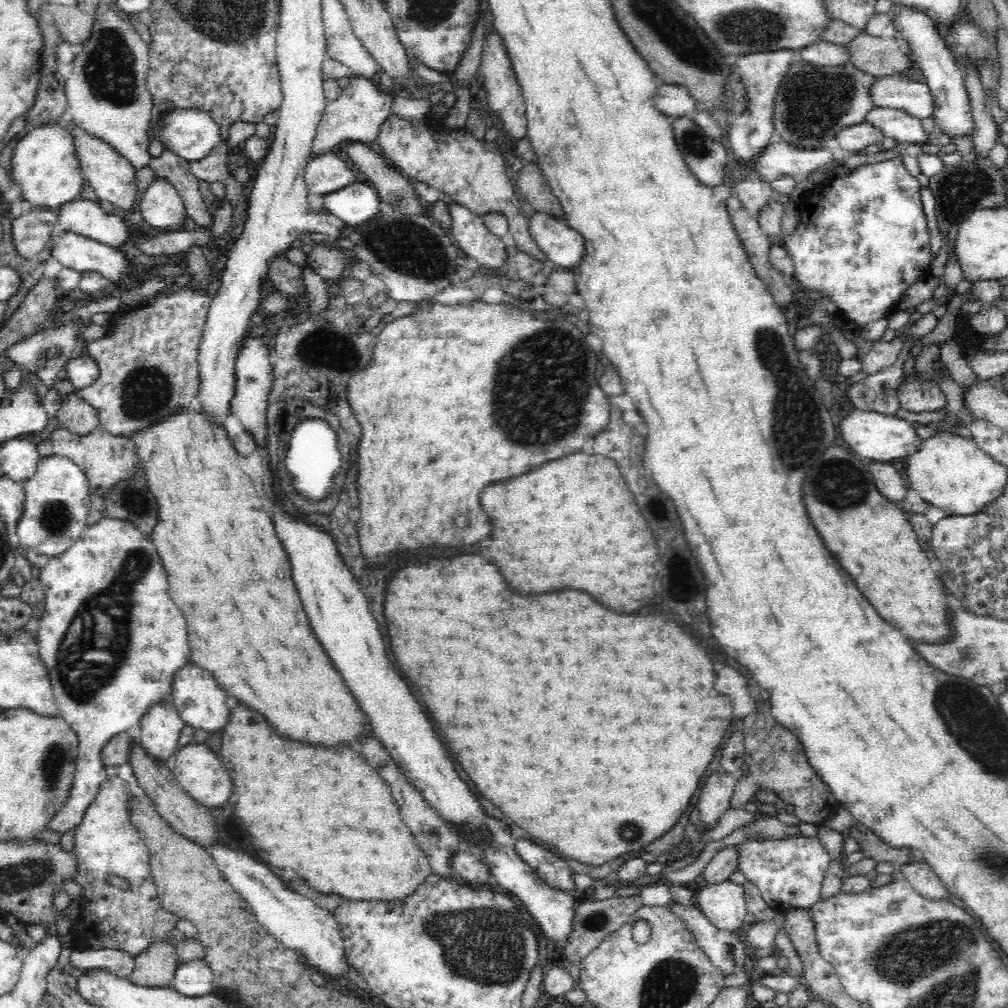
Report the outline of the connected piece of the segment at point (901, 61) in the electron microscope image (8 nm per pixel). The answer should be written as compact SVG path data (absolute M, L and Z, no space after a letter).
M864 32L846 46L852 54L851 63L875 77L908 73L915 67L911 56L894 37L877 37Z

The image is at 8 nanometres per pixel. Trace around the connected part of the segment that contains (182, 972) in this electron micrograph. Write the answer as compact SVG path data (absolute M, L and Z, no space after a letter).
M204 960L179 964L171 985L184 996L199 997L213 991L213 972Z

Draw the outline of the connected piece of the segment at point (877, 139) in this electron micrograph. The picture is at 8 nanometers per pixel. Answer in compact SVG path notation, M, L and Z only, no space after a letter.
M866 120L862 124L856 124L838 132L836 140L844 150L848 150L850 153L861 152L870 144L880 146L884 140L884 131L874 127Z

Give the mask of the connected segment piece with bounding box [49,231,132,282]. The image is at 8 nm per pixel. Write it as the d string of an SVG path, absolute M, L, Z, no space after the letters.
M75 232L58 234L49 248L52 256L76 272L97 272L109 282L132 276L132 262L124 252Z

